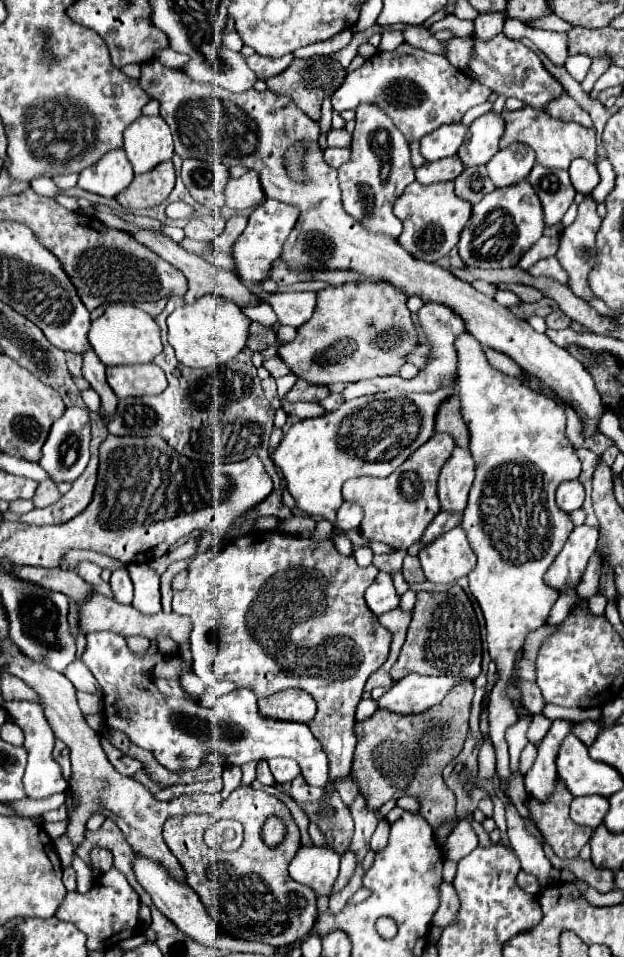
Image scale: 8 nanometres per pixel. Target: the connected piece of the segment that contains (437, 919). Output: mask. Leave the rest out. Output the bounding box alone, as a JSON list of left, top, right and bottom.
[431,881,459,929]

